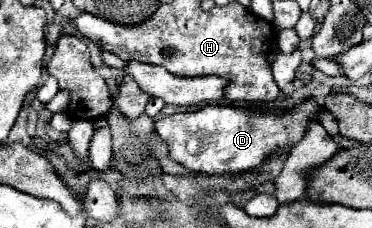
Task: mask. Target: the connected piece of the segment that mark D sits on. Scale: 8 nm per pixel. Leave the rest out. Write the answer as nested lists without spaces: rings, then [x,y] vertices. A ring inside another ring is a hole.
[[[311,101],[285,111],[281,117],[273,111],[243,109],[233,105],[205,105],[199,111],[177,113],[155,124],[155,131],[169,145],[171,157],[183,167],[201,175],[233,175],[259,167],[273,149],[291,147],[307,131],[309,121],[323,109]]]

